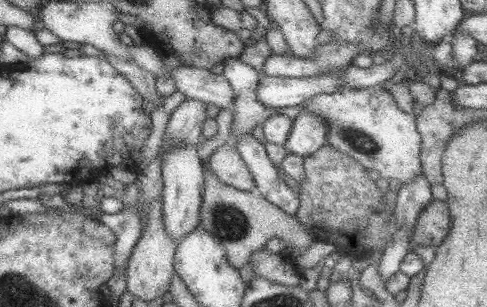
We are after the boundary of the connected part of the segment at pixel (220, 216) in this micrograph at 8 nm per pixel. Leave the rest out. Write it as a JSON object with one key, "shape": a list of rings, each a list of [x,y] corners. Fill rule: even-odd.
{"shape":[[[202,168],[204,193],[199,210],[200,224],[209,235],[213,236],[223,248],[229,266],[239,270],[249,261],[255,250],[261,250],[270,238],[281,238],[282,242],[292,244],[294,248],[305,250],[311,242],[309,232],[294,218],[287,215],[261,195],[255,197],[250,192],[236,190],[220,182],[212,170]]]}

